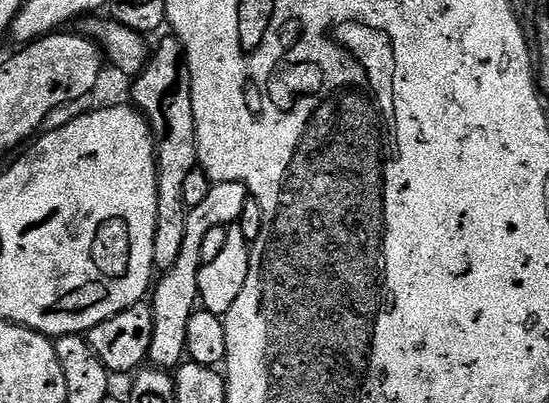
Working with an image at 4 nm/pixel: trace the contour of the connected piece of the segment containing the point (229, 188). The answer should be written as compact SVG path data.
M216 181L212 184L209 195L197 207L187 214L185 223L185 240L181 242L181 255L177 255L177 263L162 274L163 277L154 282L153 292L149 297L151 314L153 315L153 343L149 343L149 361L156 369L174 371L183 364L187 352L185 343L185 327L189 327L189 319L197 312L199 299L199 248L208 231L213 227L236 224L245 211L245 203L249 200L247 188L241 183L225 183Z

